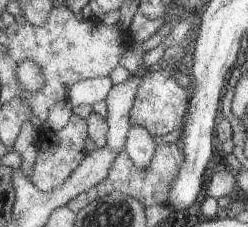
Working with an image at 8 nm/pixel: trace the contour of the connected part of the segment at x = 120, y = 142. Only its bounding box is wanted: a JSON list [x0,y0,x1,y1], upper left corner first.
[105,72,142,155]

